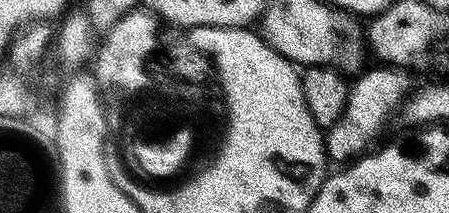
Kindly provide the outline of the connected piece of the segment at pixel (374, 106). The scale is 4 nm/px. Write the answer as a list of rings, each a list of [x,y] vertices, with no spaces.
[[[378,65],[375,71],[366,71],[358,80],[353,80],[348,105],[340,121],[336,121],[336,125],[332,125],[324,135],[327,160],[334,162],[335,159],[338,165],[342,165],[361,156],[367,150],[366,142],[389,121],[390,114],[398,106],[399,110],[407,102],[412,91],[410,75],[411,72],[406,69],[399,69],[393,65]]]

